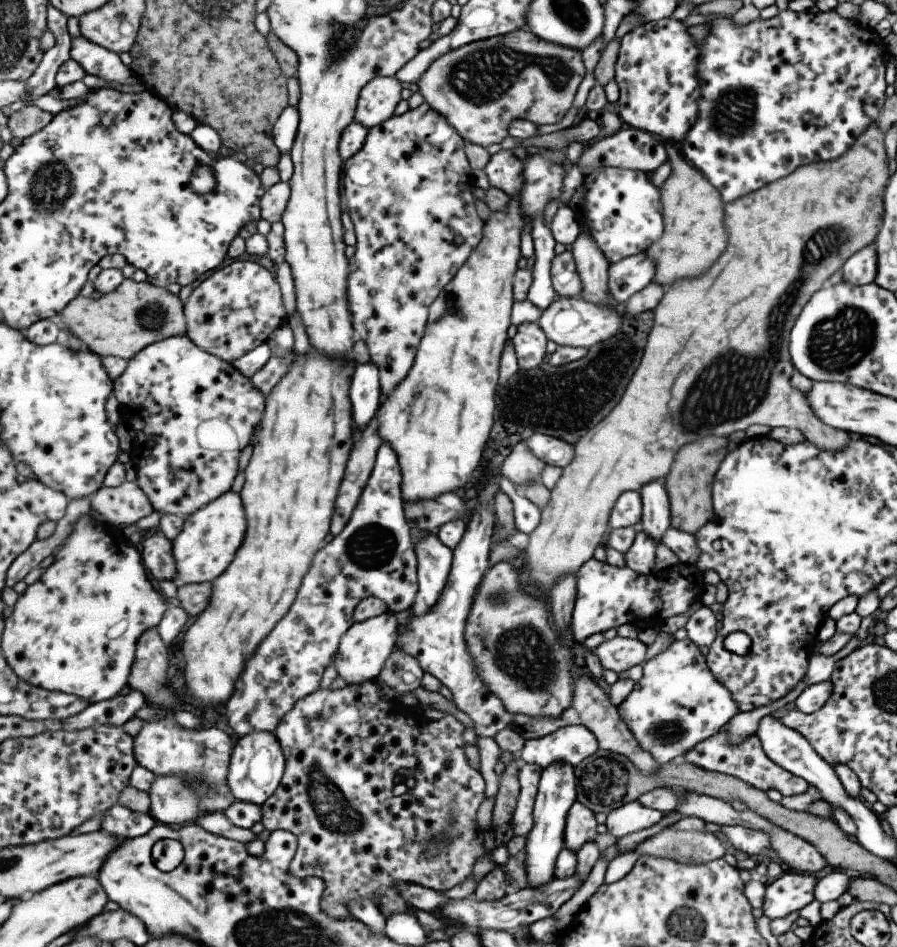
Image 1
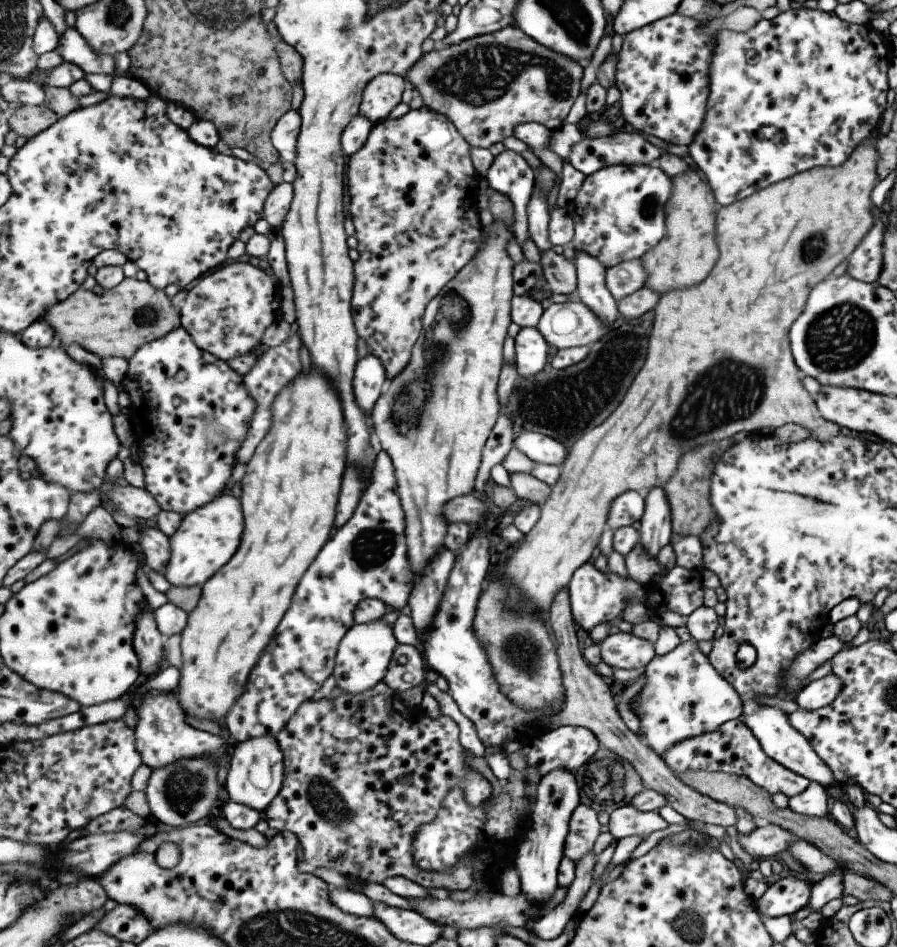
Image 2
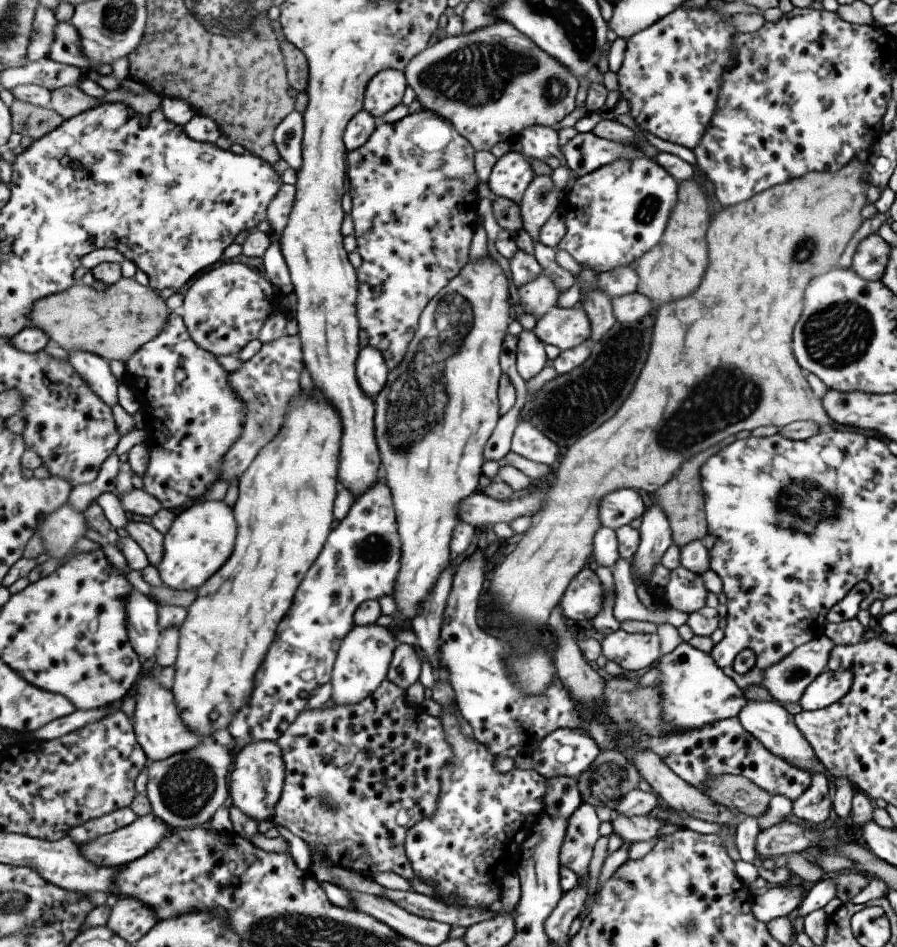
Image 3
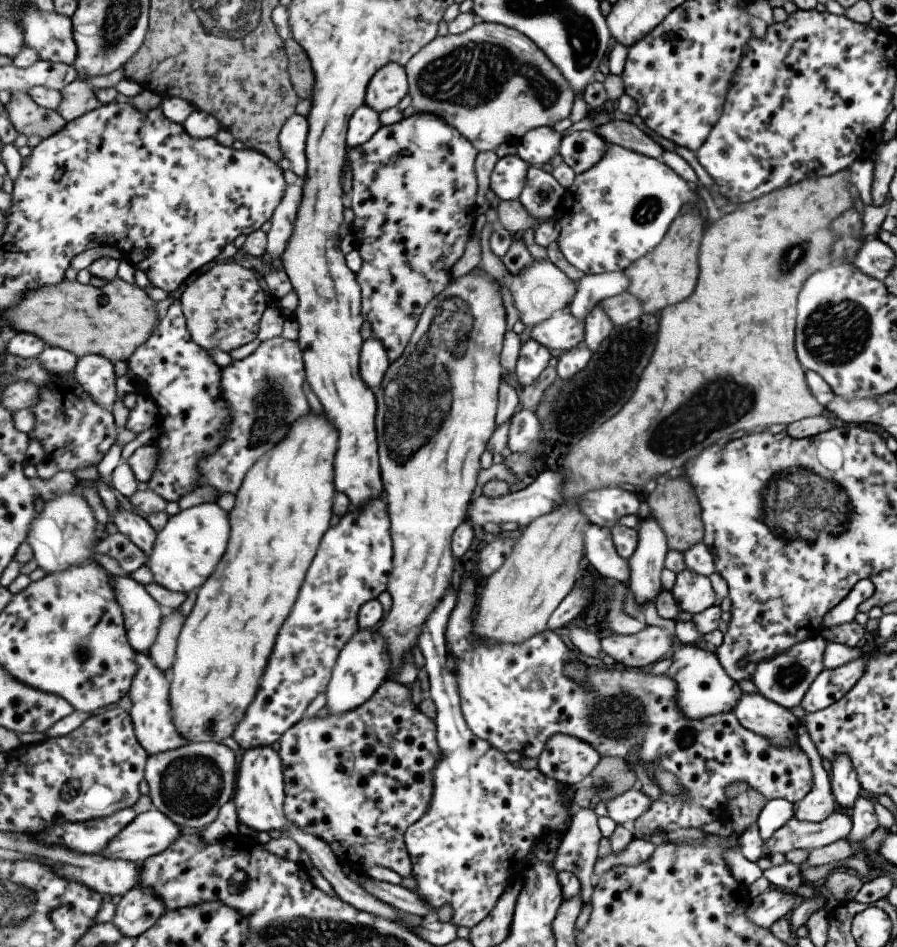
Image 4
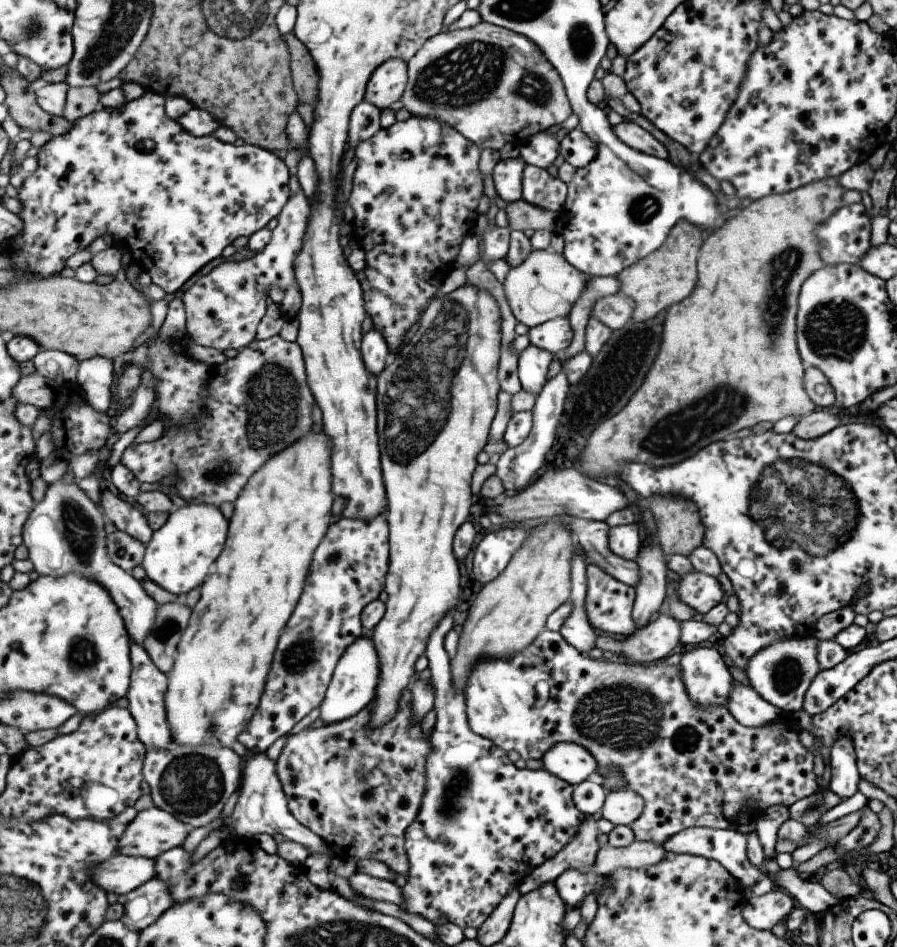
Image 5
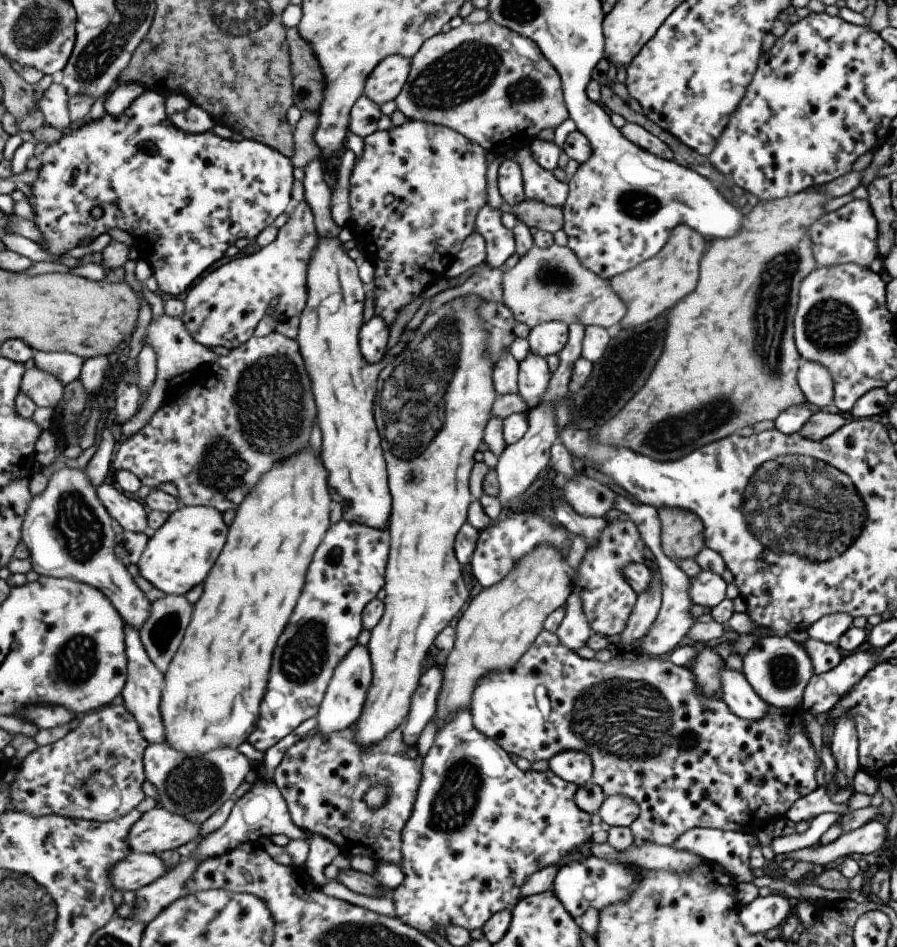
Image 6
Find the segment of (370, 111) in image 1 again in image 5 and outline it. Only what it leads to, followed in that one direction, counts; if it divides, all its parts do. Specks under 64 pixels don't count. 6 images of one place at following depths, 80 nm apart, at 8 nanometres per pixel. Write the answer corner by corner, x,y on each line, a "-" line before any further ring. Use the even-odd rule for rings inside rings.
389,59
371,77
366,88
366,100
381,110
388,109
402,100
409,82
408,62
403,59

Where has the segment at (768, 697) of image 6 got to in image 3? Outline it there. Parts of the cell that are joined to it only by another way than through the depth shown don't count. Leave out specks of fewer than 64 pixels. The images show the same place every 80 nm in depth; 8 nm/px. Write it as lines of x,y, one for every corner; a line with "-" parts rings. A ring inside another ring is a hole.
824,634
819,638
811,639
801,646
794,648
787,657
777,664
770,666
764,672
761,686
767,690
770,696
777,702
798,702
804,688
820,673
825,670
831,649
836,644
830,641

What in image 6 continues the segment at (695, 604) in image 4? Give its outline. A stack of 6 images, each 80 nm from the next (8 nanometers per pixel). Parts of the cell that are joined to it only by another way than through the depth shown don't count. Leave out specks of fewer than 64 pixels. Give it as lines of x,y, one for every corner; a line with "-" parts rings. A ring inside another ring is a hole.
699,571
688,579
688,596
692,600
692,604
699,604
699,606
711,610
725,599
726,584
720,576
709,571

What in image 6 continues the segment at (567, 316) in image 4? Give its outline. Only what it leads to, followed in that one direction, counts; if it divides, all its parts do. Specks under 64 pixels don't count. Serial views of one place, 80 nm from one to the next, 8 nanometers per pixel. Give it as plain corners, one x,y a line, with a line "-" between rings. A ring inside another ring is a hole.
549,321
530,329
527,340
533,352
558,355
570,339
570,326
563,321

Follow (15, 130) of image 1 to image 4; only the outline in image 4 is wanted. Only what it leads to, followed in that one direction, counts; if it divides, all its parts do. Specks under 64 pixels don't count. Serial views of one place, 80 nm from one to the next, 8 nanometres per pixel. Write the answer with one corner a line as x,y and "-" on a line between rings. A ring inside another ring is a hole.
12,91
11,102
6,107
13,126
26,137
40,136
45,140
63,130
68,123
58,110
37,104
27,91

